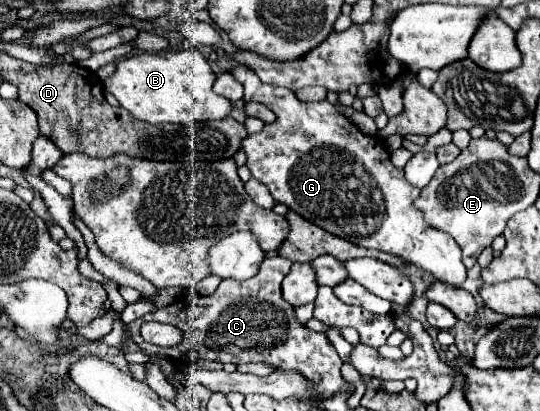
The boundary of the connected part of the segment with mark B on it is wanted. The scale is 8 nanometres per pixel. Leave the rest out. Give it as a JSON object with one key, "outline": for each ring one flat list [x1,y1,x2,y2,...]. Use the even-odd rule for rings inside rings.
{"outline":[[197,49,139,53,117,61,117,71,105,81,107,91,133,117,151,125,189,125,201,121,221,121,231,113,231,101,213,93,215,73]]}

